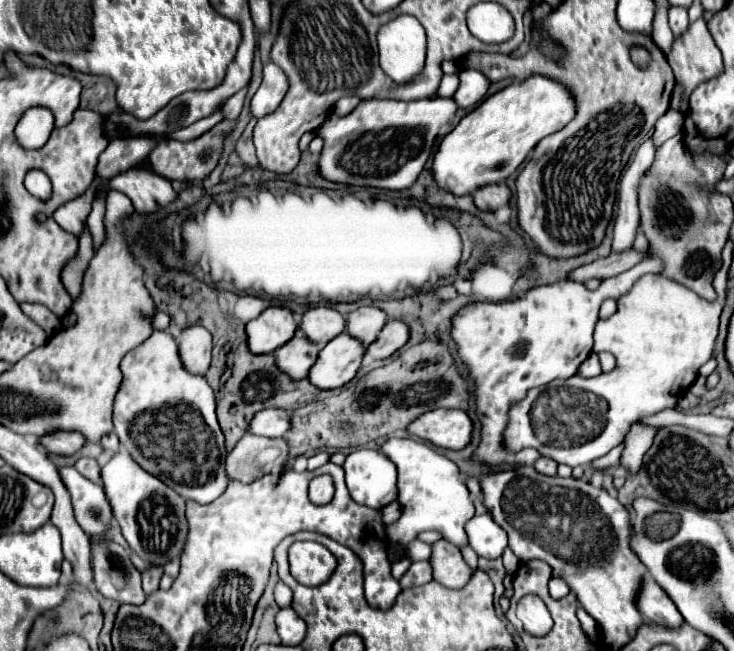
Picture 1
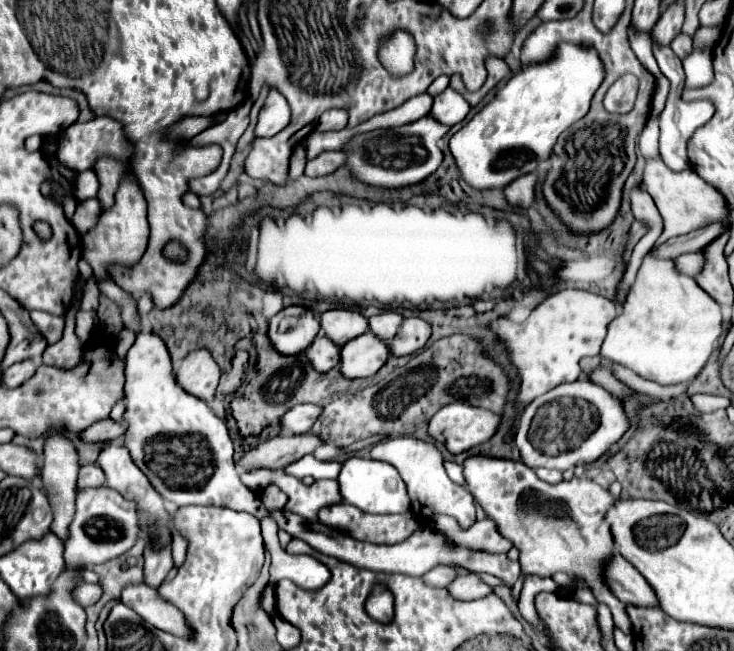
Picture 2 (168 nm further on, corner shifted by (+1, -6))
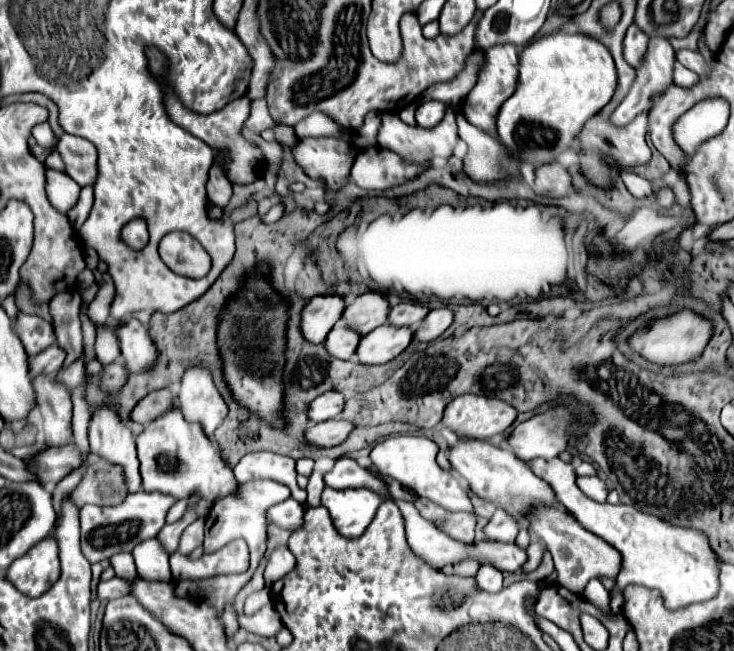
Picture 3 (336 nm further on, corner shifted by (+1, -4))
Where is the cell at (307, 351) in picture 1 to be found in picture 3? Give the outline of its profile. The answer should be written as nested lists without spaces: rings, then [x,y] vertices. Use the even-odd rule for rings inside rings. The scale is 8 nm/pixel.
[[[339,321],[339,323],[333,327],[333,331],[327,335],[325,347],[327,347],[327,351],[329,351],[333,357],[337,357],[337,359],[353,359],[355,349],[357,349],[361,337],[363,337],[363,335],[361,335],[359,331],[351,329],[351,327],[347,327],[347,325],[343,325],[343,323]]]

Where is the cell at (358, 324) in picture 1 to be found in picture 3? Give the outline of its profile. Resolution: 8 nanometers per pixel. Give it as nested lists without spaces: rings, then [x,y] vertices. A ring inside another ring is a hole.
[[[403,301],[403,303],[399,303],[391,309],[389,321],[397,327],[403,327],[403,325],[417,327],[427,317],[427,313],[429,313],[429,307],[419,305],[419,303],[405,303]]]

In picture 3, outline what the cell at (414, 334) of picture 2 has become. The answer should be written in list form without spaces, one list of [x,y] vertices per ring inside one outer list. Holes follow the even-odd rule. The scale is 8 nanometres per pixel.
[[[449,307],[433,309],[415,331],[415,341],[433,341],[441,337],[453,323],[453,311]]]

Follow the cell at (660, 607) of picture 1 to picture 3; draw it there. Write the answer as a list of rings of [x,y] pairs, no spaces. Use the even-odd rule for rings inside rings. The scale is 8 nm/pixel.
[[[537,505],[527,515],[529,515],[527,523],[529,523],[531,535],[537,535],[545,543],[549,553],[553,555],[555,571],[557,571],[557,583],[561,587],[579,595],[585,589],[589,579],[593,579],[593,577],[615,579],[617,571],[621,571],[619,553],[613,547],[609,547],[609,543],[599,539],[597,535],[585,531],[569,513],[565,513],[557,507]]]

